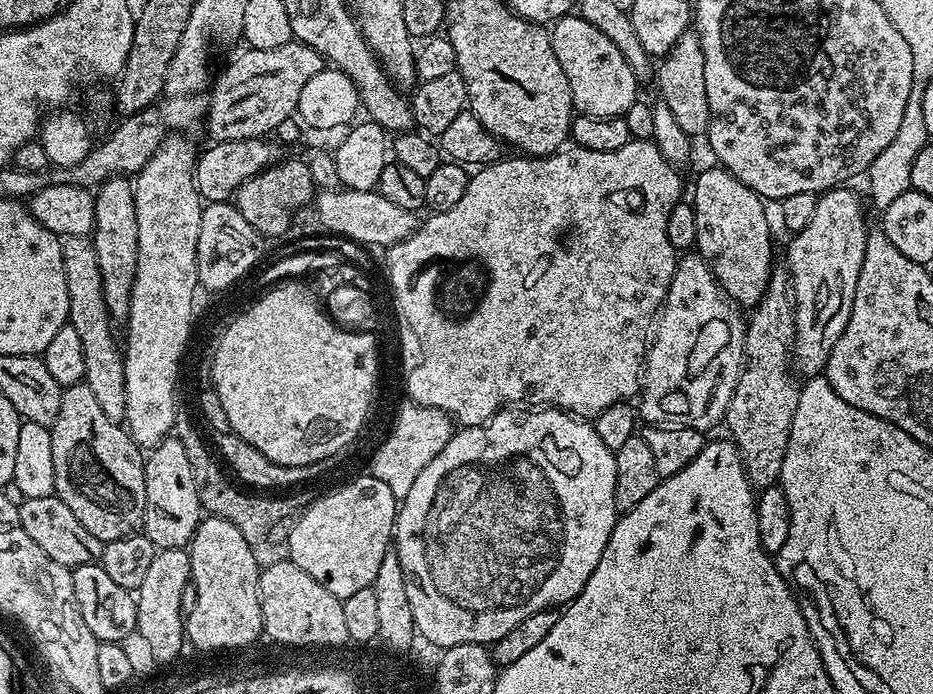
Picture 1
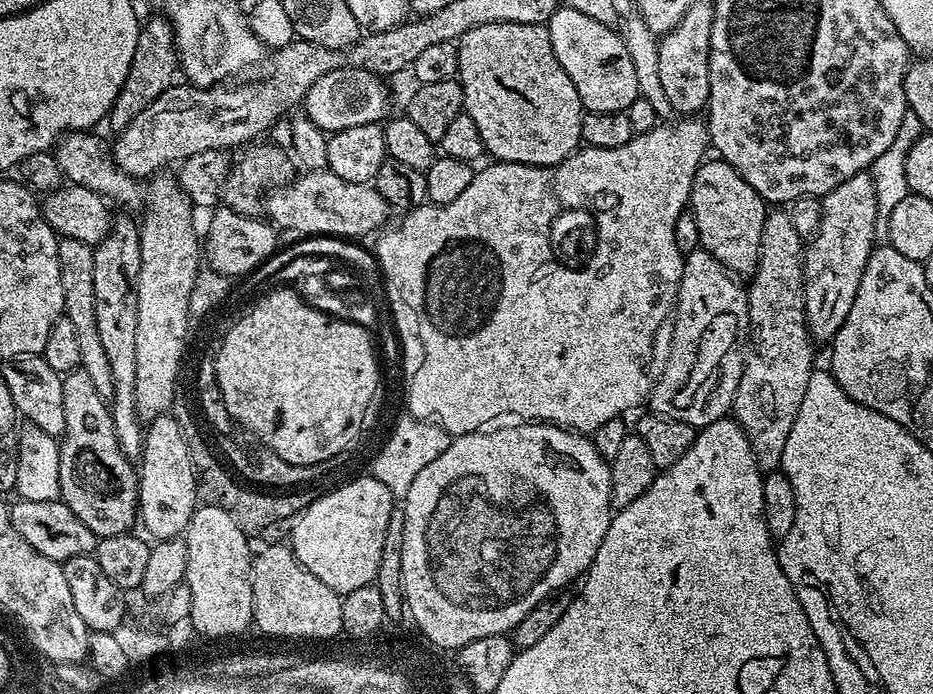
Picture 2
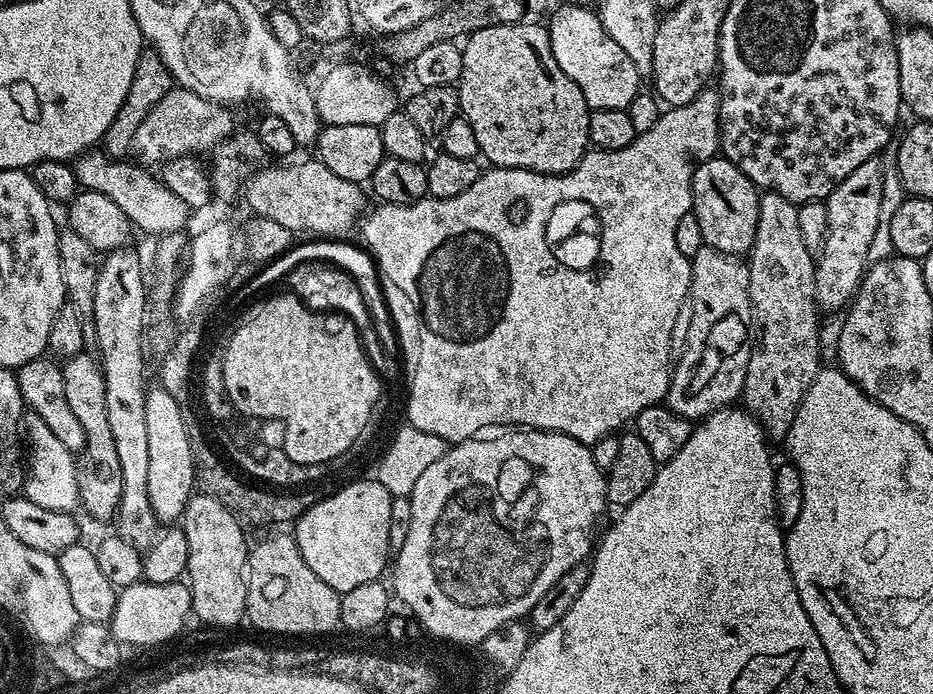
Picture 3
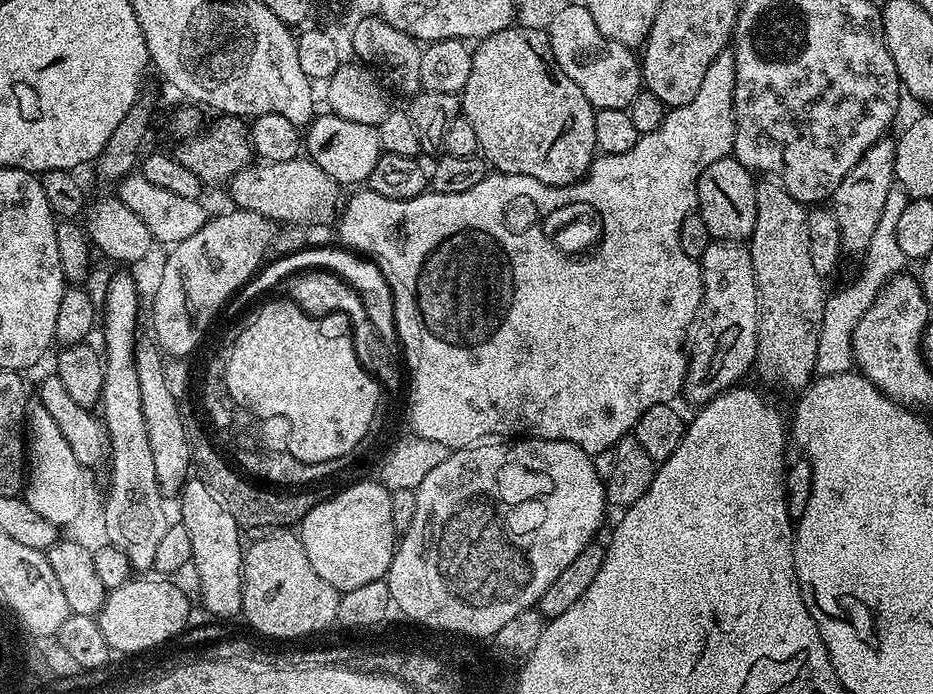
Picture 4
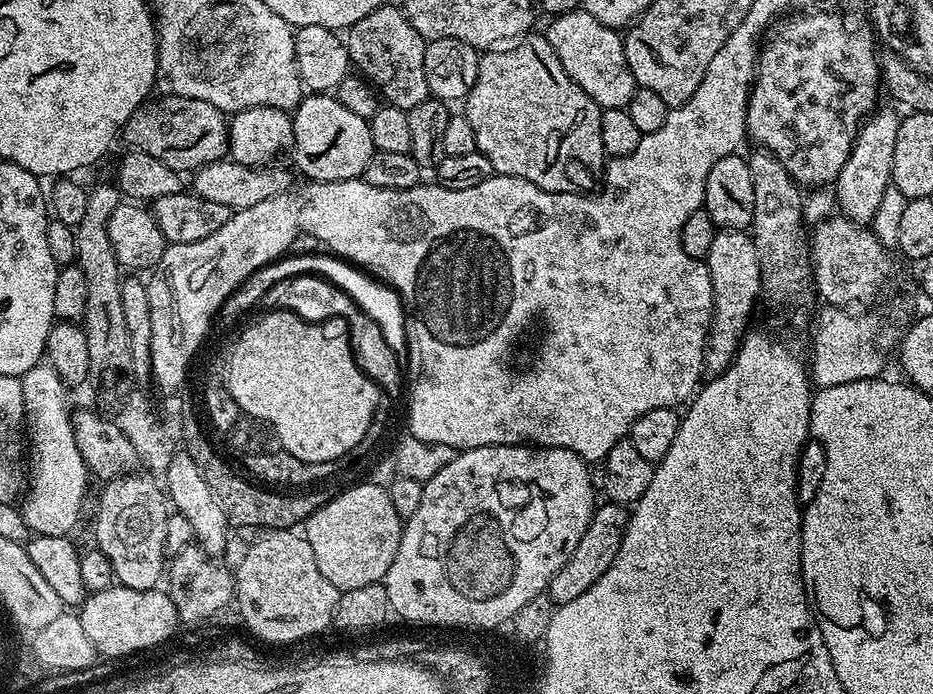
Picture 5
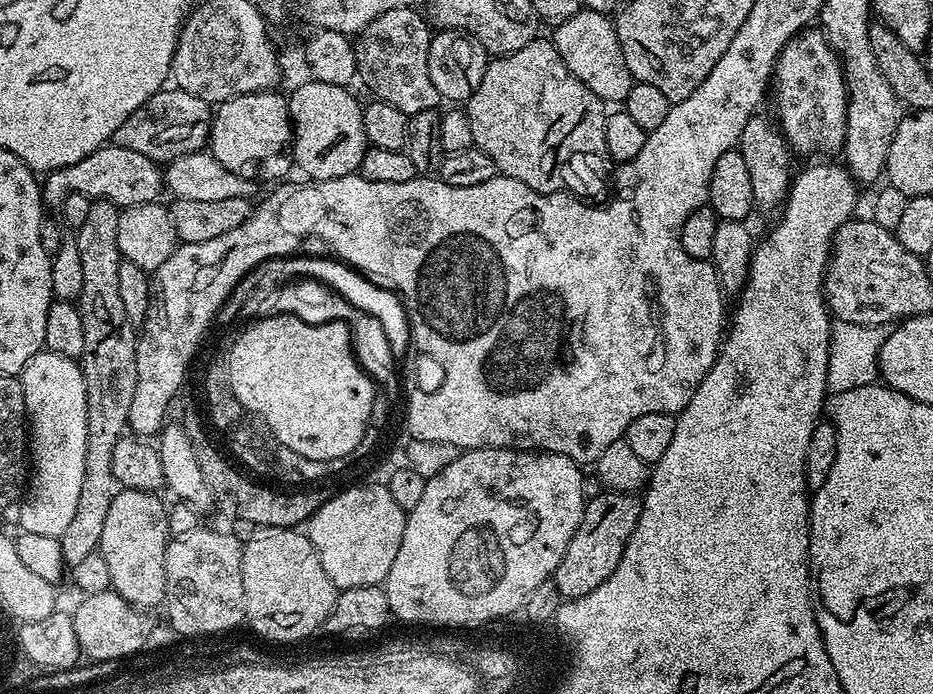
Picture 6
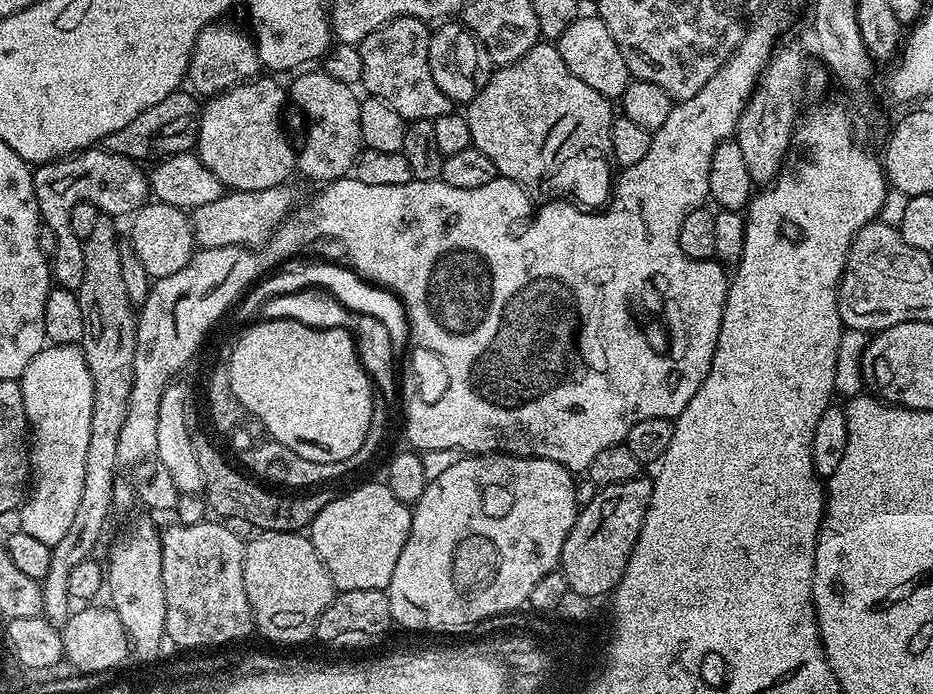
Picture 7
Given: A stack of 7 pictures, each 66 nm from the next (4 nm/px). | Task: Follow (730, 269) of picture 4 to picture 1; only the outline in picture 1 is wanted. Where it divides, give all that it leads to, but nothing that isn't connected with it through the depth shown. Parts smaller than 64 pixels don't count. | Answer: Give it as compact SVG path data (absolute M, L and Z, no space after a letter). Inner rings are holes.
M692 250L677 259L674 278L670 282L670 290L664 299L644 361L642 387L638 393L638 416L645 425L709 430L723 421L744 366L746 320L740 315L742 312L736 301L722 290L699 252Z

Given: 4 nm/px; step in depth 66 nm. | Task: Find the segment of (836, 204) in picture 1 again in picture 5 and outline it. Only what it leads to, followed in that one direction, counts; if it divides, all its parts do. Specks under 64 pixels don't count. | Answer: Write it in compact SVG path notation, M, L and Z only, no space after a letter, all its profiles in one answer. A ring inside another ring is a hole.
M877 107L861 124L860 132L850 150L850 158L846 158L846 166L842 166L834 182L834 200L838 205L839 215L845 216L855 224L871 225L874 214L878 214L882 194L886 194L892 183L894 145L898 142L898 126L901 121L901 117L896 116L897 109L892 108Z

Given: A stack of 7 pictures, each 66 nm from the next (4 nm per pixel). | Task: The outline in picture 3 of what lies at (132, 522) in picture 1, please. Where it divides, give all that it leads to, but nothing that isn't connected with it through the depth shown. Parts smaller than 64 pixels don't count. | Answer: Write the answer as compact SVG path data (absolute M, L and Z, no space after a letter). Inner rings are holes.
M87 351L80 352L74 358L63 361L60 373L62 383L66 386L66 398L70 402L70 410L74 410L74 418L82 422L84 427L84 449L79 452L76 462L76 481L80 495L79 507L85 508L96 520L111 521L116 514L116 507L122 498L122 466L118 466L118 450L114 450L114 434L110 434L110 422L106 419L106 382L95 359L88 357Z

